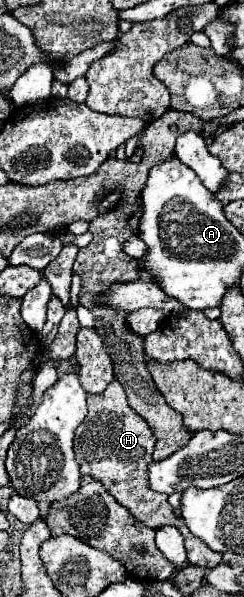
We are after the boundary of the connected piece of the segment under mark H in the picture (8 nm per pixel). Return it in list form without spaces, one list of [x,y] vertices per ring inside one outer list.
[[[116,379],[102,393],[88,395],[88,415],[78,425],[74,435],[74,451],[76,461],[80,465],[80,473],[100,479],[104,487],[116,497],[116,501],[126,509],[130,509],[132,515],[140,519],[146,527],[160,529],[164,525],[174,525],[184,537],[188,561],[198,567],[212,569],[222,561],[222,553],[212,551],[206,543],[202,543],[188,531],[184,519],[174,515],[174,509],[168,503],[168,495],[154,493],[154,489],[150,489],[148,465],[154,461],[152,459],[154,445],[156,445],[154,433],[150,431],[148,423],[144,423],[138,417],[138,413],[128,405],[126,393]]]

